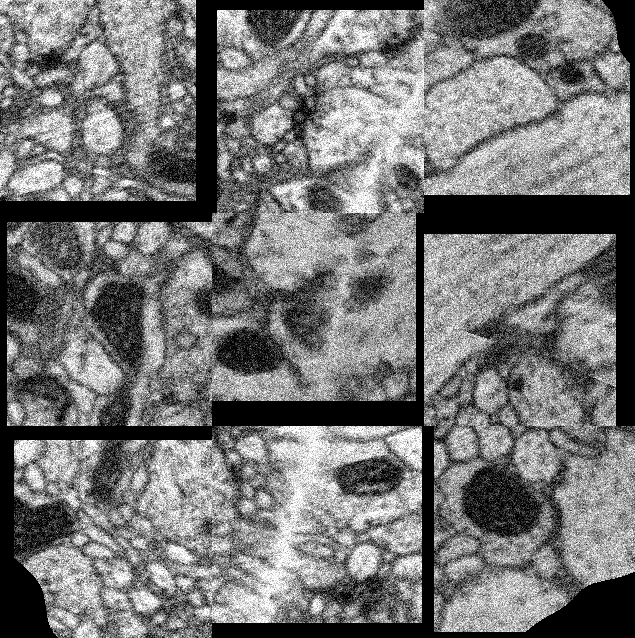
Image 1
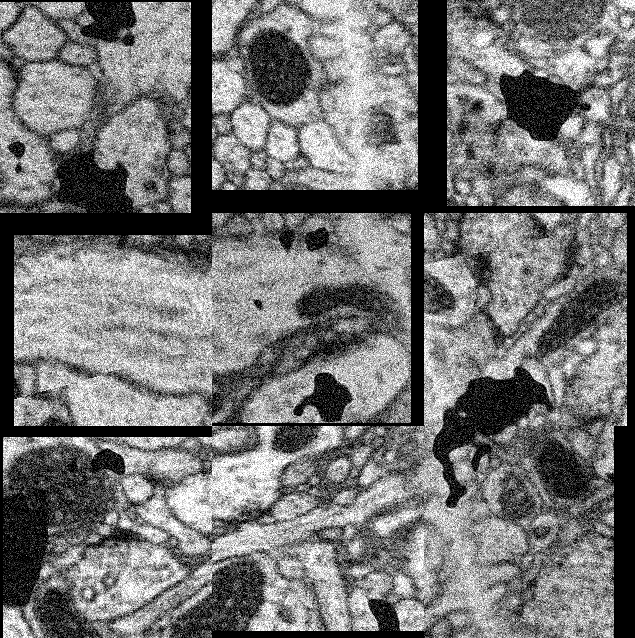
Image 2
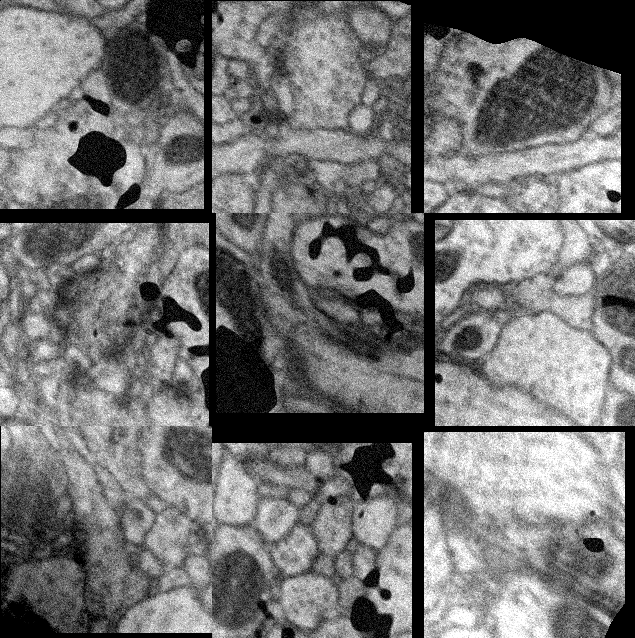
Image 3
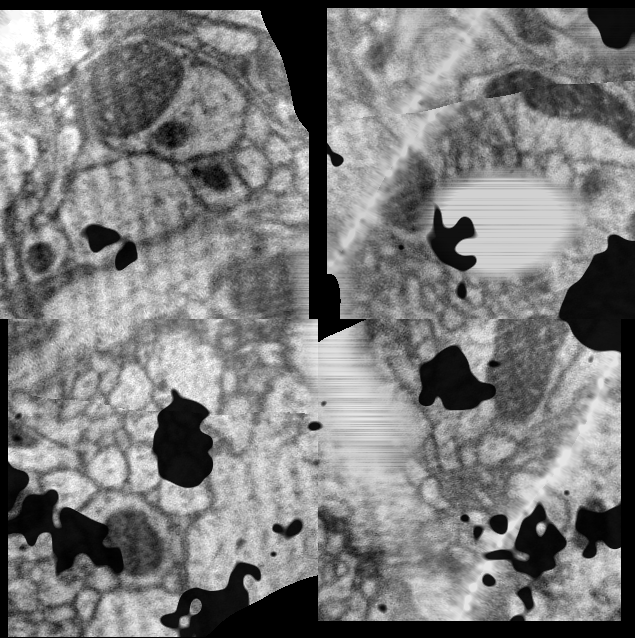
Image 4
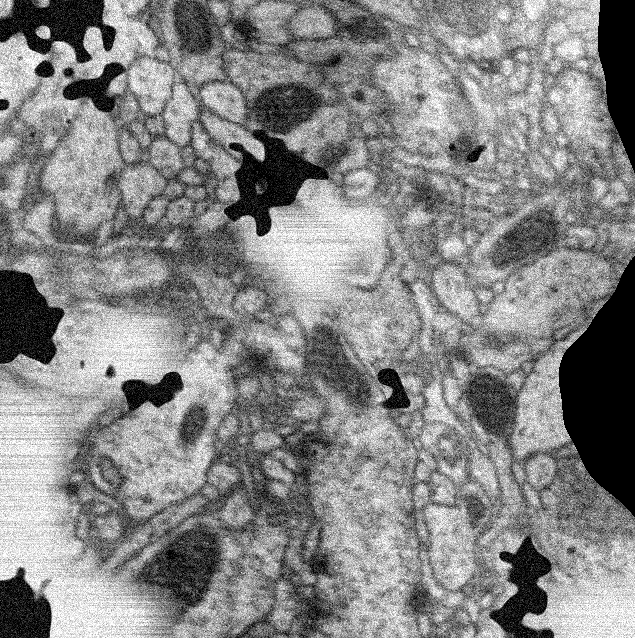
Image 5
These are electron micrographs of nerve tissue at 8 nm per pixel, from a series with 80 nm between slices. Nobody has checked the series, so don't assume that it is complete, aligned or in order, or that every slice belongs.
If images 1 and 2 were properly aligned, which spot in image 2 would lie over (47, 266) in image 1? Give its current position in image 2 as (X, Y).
(530, 479)

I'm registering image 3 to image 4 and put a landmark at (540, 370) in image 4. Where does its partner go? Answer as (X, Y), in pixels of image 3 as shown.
(524, 127)

